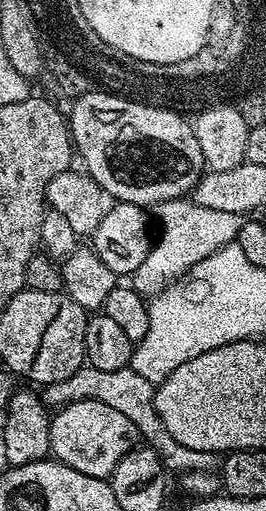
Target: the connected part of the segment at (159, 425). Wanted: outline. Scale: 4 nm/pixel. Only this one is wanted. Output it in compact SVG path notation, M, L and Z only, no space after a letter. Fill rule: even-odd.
M85 364L82 368L65 378L62 382L49 383L41 390L41 399L49 408L60 408L73 401L93 400L105 403L113 410L120 411L125 418L133 422L138 428L140 437L148 447L154 449L162 458L163 467L175 474L182 474L190 470L214 469L217 458L214 453L189 450L187 446L177 442L165 424L161 422L160 414L156 410L156 385L145 382L145 378L130 366L121 370L105 371ZM215 464L215 465L214 465ZM175 471L175 472L174 472Z

